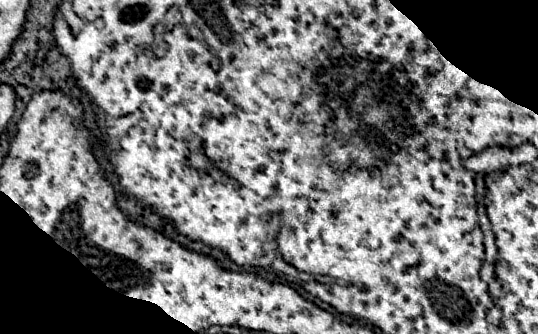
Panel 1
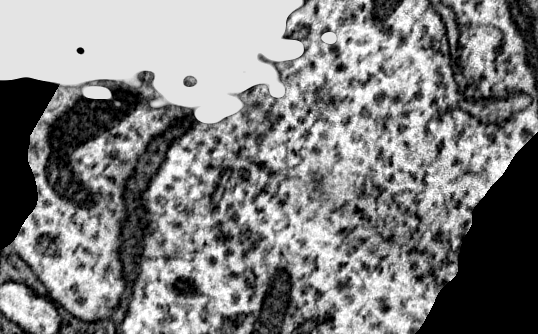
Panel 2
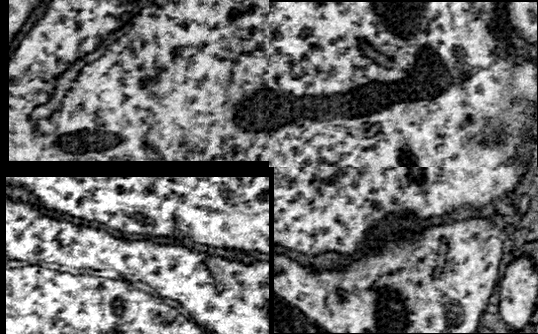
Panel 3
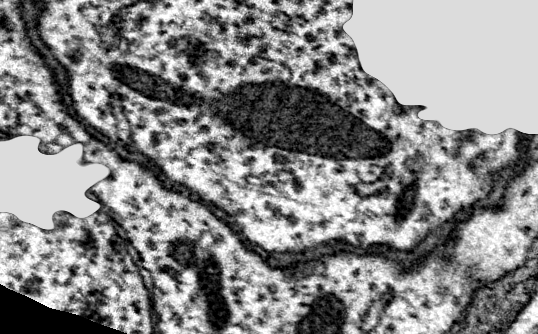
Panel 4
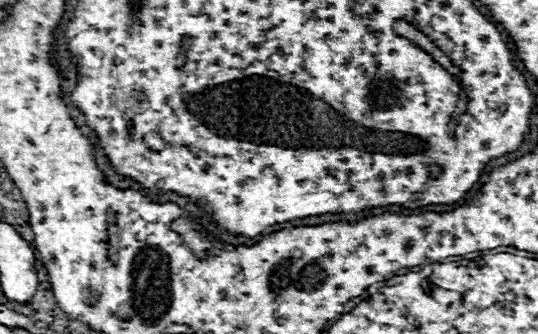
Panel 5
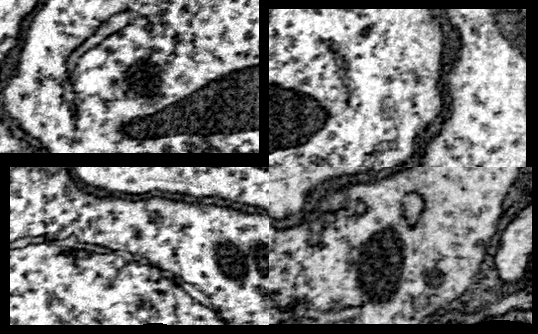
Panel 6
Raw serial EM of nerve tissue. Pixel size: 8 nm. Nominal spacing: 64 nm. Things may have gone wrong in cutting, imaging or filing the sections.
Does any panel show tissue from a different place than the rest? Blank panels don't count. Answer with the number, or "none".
none

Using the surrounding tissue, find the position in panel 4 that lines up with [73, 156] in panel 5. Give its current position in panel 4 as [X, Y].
[449, 242]

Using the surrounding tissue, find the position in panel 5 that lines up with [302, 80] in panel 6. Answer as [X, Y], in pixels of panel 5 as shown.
[223, 71]

